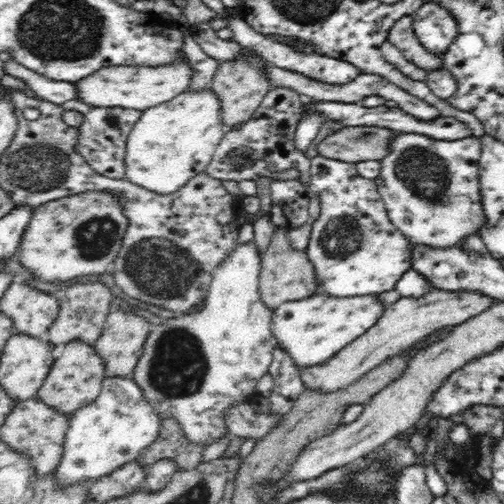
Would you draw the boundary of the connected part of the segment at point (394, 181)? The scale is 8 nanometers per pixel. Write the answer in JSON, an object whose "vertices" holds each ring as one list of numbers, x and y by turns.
{"vertices":[[399,132,389,138,389,153,379,161,380,174,374,179,388,216,410,244,453,247,465,236,479,232,485,223,480,197,478,159,481,142,469,136,457,141,443,141,422,134]]}

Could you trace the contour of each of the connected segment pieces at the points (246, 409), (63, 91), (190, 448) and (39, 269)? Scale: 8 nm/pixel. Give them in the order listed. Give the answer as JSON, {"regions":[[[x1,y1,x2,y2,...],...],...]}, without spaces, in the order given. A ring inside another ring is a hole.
{"regions":[[[244,400,227,411,225,424,233,438,243,438,245,441,252,439,257,443,283,422,283,416,259,415,255,409]],[[5,58,3,67,5,74,22,79,30,90,36,92,38,99,60,105,76,98,76,88,70,82,50,80,12,58]],[[163,419,156,441,149,444,138,457,138,463,149,470,156,462,170,459,180,471,197,468,202,463,202,452,206,444,190,443,183,436,182,427,172,419]],[[89,191,41,204,33,210,30,222,23,230,19,244,20,264,40,282,61,283,78,276,104,274,111,270,128,225,129,222,124,216,118,195,112,195,112,193]]]}

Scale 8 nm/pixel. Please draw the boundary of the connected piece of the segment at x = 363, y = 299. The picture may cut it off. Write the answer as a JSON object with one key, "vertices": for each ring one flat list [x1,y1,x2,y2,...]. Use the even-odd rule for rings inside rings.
{"vertices":[[318,293,302,300,282,303,273,309,272,334,277,346,290,355,297,367,311,367,326,362,341,348,362,336,377,323,386,306,377,299,377,295,338,298]]}

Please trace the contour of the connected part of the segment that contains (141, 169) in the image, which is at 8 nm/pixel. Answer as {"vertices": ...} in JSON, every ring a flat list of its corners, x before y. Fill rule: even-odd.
{"vertices":[[211,89,198,92,186,90,168,102,143,110,140,120,134,124,127,136,125,178,132,184,158,195,167,196,181,190,190,178,205,172,216,147,224,138,226,126,221,121,220,111,221,104]]}

